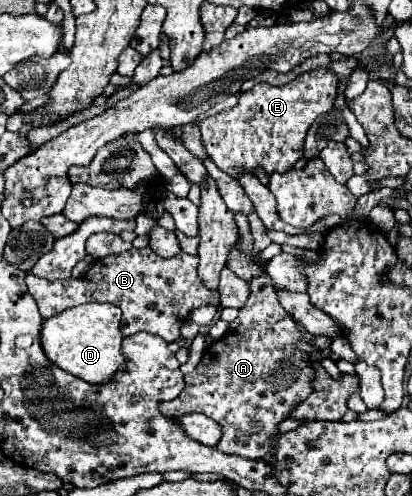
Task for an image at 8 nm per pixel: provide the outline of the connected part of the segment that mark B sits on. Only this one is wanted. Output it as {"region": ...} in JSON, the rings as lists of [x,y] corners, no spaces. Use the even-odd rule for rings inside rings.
{"region":[[[151,248],[127,250],[121,254],[111,254],[99,258],[93,268],[81,278],[69,280],[43,280],[35,274],[25,276],[25,284],[35,298],[43,318],[55,316],[65,308],[85,304],[85,302],[109,302],[123,310],[121,332],[123,336],[133,336],[135,332],[153,332],[167,342],[179,340],[179,328],[187,320],[193,308],[215,304],[219,306],[219,294],[209,292],[197,278],[197,256],[185,252],[173,258],[159,258]]]}

